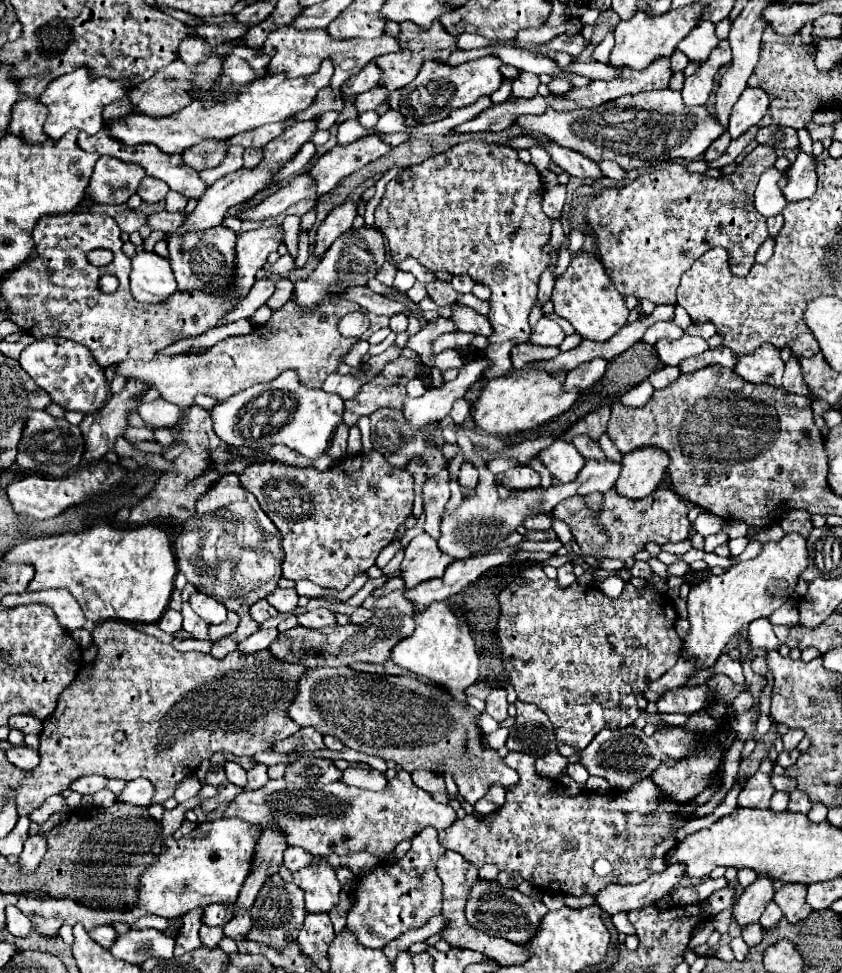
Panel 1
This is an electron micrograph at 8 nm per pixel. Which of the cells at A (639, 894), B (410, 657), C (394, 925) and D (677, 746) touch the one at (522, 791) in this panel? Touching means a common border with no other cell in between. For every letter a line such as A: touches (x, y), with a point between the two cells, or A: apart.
A: touches (632, 883)
B: apart
C: touches (439, 841)
D: touches (633, 784)

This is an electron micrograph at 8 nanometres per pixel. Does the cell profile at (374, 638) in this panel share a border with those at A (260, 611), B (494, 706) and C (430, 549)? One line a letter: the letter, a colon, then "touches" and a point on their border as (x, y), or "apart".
A: apart
B: apart
C: apart

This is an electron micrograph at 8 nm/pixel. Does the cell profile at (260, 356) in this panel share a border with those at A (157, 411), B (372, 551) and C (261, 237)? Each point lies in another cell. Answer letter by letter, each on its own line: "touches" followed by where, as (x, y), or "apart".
A: touches (171, 402)
B: apart
C: touches (139, 359)

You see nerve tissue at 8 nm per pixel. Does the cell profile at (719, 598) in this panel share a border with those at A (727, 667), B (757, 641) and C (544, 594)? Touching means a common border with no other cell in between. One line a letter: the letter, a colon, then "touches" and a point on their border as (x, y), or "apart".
A: touches (716, 661)
B: touches (756, 619)
C: touches (679, 649)

